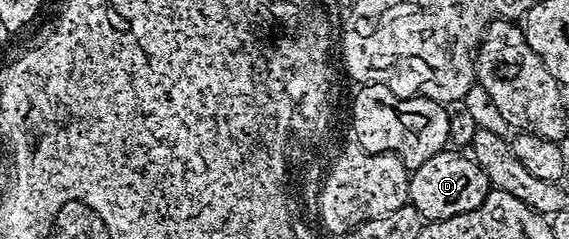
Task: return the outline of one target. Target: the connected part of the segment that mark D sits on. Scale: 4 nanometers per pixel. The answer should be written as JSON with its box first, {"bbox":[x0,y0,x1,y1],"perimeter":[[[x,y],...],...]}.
{"bbox":[408,148,490,222],"perimeter":[[[446,148],[431,156],[431,160],[423,160],[423,164],[412,167],[408,205],[416,208],[425,222],[438,222],[479,208],[490,189],[489,177],[473,157],[468,153]]]}

